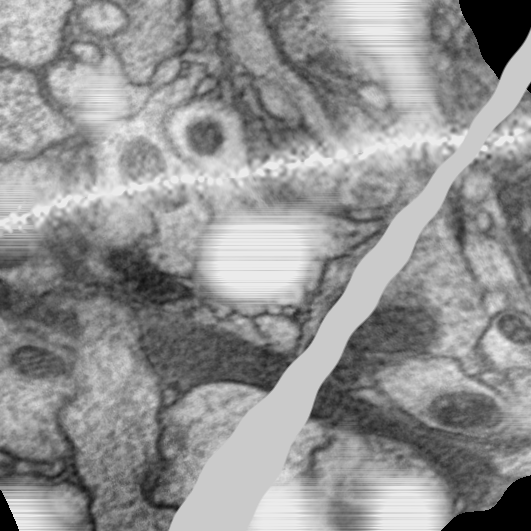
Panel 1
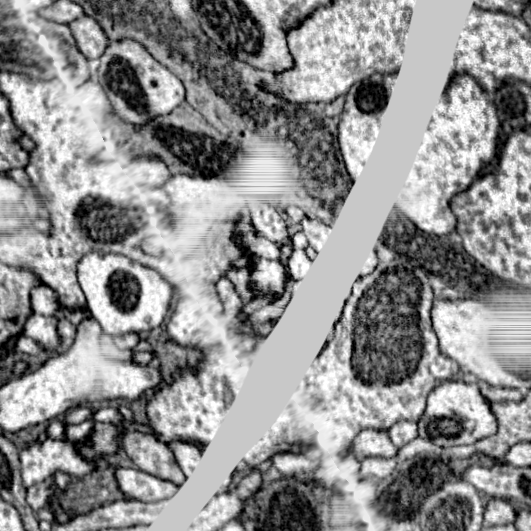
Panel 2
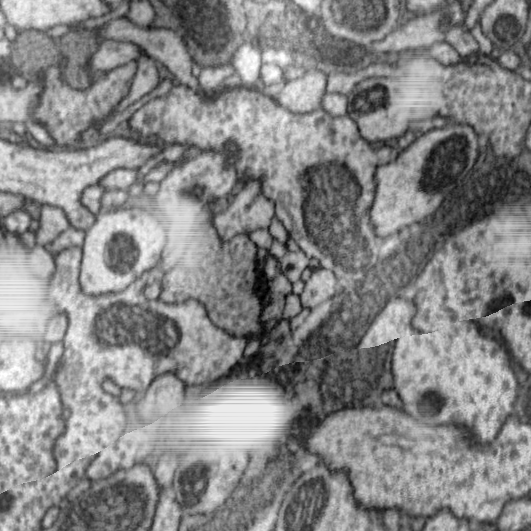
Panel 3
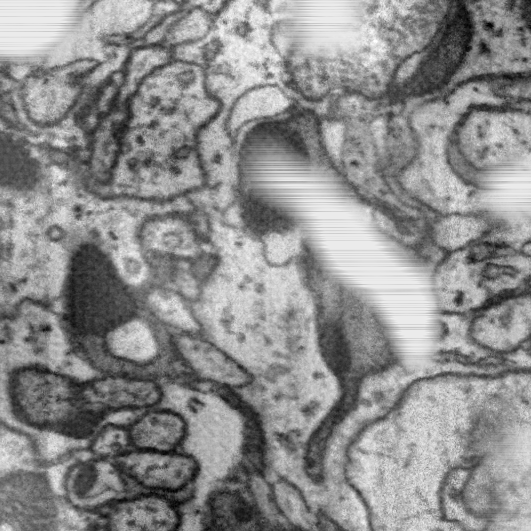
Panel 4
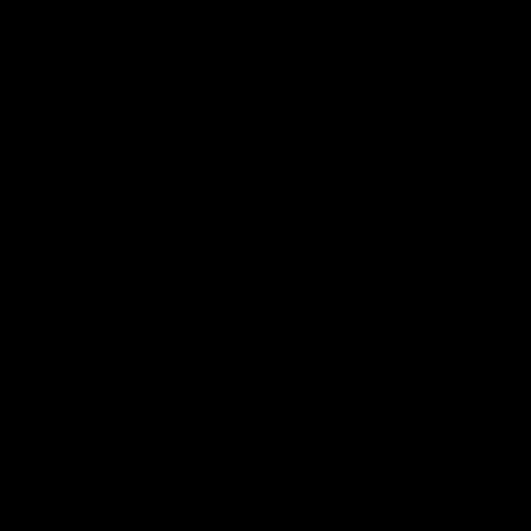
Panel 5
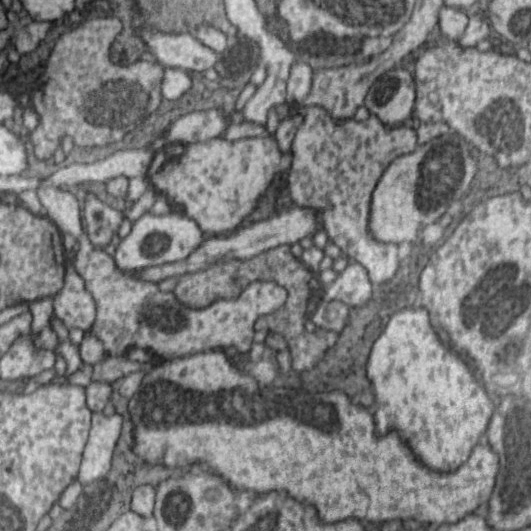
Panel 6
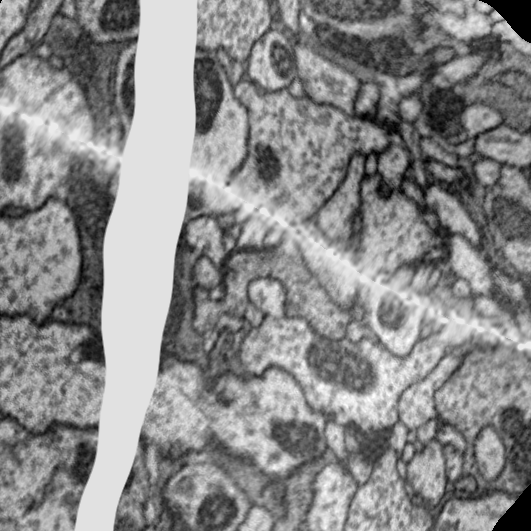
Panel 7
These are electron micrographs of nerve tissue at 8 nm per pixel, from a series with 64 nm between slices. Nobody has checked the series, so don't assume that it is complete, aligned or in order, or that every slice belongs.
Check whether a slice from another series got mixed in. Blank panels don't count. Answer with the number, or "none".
4

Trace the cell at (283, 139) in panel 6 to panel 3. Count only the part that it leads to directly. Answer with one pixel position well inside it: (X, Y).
(250, 210)

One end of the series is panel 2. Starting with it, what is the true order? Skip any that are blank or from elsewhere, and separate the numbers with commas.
2, 3, 1, 7, 6

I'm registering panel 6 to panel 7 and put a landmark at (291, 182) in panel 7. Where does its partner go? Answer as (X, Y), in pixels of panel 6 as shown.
(329, 196)

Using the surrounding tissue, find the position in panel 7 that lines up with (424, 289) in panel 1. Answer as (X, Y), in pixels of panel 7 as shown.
(312, 148)

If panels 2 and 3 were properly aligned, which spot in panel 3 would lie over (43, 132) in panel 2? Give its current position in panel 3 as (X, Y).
(74, 425)

